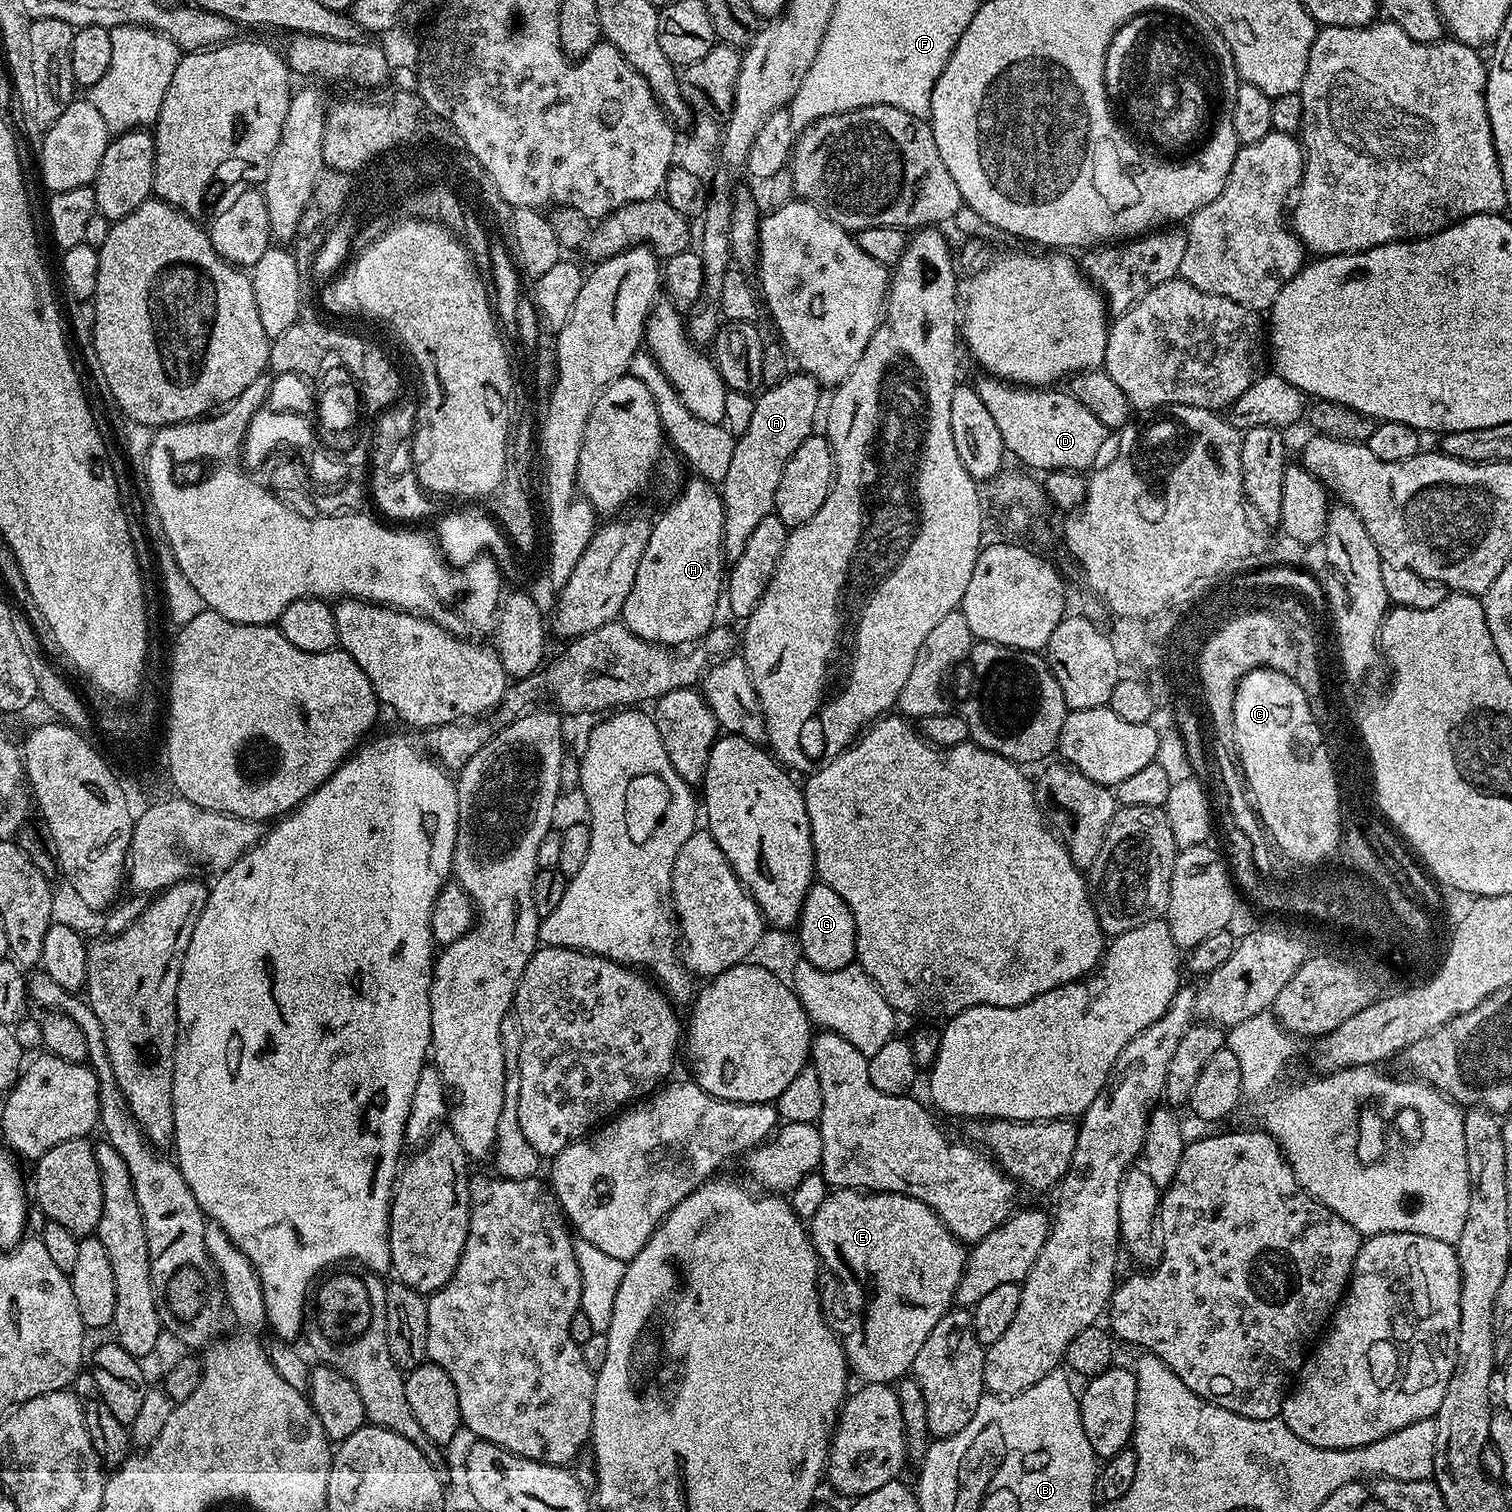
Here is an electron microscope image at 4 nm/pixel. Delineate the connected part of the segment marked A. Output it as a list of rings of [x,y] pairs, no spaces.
[[[789,374],[782,382],[778,382],[778,386],[773,388],[764,388],[763,391],[755,397],[756,405],[754,406],[754,415],[750,418],[750,426],[746,426],[746,430],[737,439],[734,446],[734,454],[730,463],[730,470],[726,473],[726,478],[722,483],[722,495],[724,498],[724,554],[729,561],[735,562],[742,554],[744,547],[750,542],[750,536],[754,534],[754,530],[758,527],[758,522],[762,522],[762,518],[773,515],[776,507],[776,491],[778,490],[778,478],[782,478],[782,470],[784,464],[790,462],[790,454],[794,454],[794,450],[798,450],[798,446],[802,446],[802,442],[806,442],[806,438],[813,435],[816,424],[816,411],[821,411],[822,400],[820,404],[821,385],[817,384],[816,379],[807,374]]]

